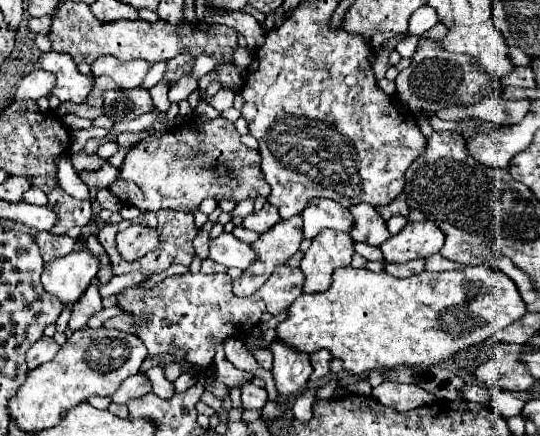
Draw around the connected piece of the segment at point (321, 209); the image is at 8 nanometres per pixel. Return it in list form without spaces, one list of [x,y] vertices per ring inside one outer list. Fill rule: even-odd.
[[[319,197],[309,201],[309,205],[301,211],[301,217],[303,217],[303,235],[307,239],[313,239],[325,227],[349,231],[353,225],[353,217],[347,207]]]

